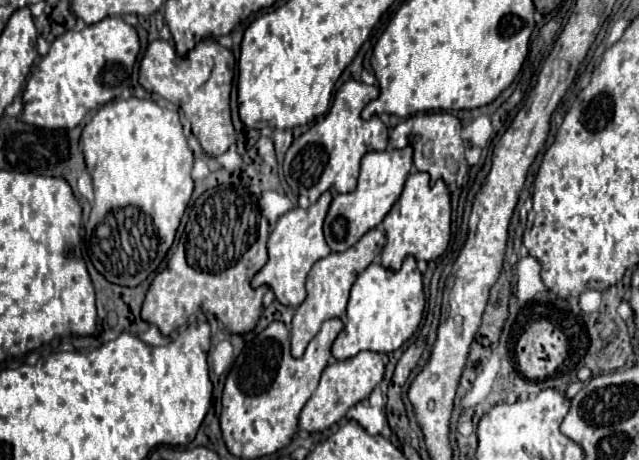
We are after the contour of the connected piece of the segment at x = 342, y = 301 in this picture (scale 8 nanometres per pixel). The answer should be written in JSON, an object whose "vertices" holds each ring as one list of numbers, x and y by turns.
{"vertices":[[375,227,367,231,351,249,343,253,331,253,313,265,307,277,307,299,297,307,293,315,293,329,291,329,291,355,293,357,301,357,305,353,309,341,321,329,323,321,345,317,345,307,349,301,351,285,355,283,357,275,365,271,377,259,377,255,383,251,383,245,385,245,385,231]]}

